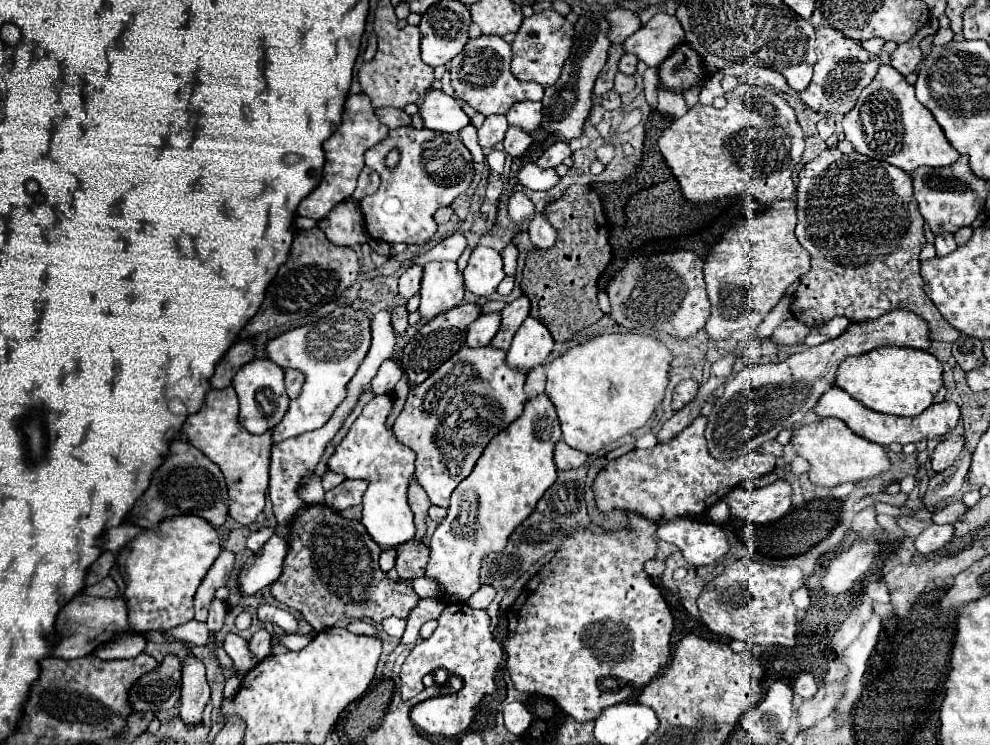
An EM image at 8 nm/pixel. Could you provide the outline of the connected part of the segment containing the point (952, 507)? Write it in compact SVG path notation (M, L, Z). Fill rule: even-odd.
M957 501L957 503L949 503L949 505L945 505L941 511L937 511L935 515L933 515L933 523L941 523L941 525L953 525L955 521L959 521L963 515L967 513L967 507L965 507L965 503L961 503L961 501Z

